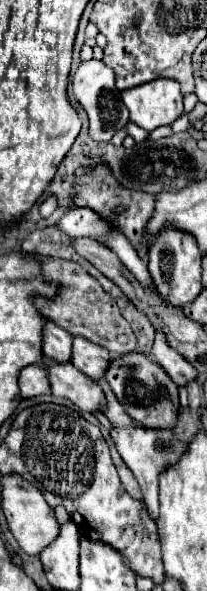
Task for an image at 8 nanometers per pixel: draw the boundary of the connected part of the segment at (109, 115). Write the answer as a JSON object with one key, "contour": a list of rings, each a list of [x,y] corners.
{"contour":[[[99,60],[81,62],[73,80],[73,94],[89,114],[89,134],[93,140],[109,142],[117,130],[127,126],[129,110],[123,104],[119,90],[115,86],[115,72],[105,62],[99,62]]]}

